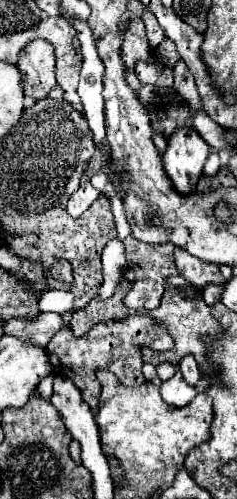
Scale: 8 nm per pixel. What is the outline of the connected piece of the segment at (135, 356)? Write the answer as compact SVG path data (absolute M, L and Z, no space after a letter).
M132 316L122 322L102 322L96 324L88 334L76 338L70 330L60 330L50 340L46 352L50 356L50 364L54 372L70 378L78 390L82 392L82 400L96 412L96 400L100 392L100 384L94 376L96 368L108 368L118 376L118 380L126 386L138 386L144 382L142 376L143 361L140 358L140 348L146 344L146 340L154 340L154 350L166 351L172 348L172 338L168 336L162 326L152 324L150 318L144 316Z

